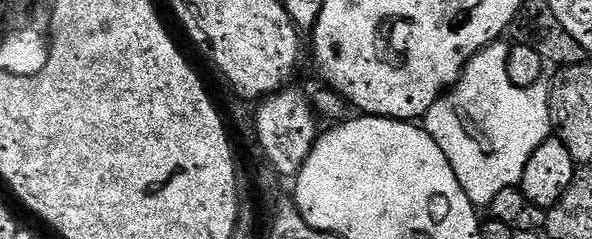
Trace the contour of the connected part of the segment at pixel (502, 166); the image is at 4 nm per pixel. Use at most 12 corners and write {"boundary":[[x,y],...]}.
{"boundary":[[478,51],[422,119],[477,207],[553,132],[545,98]]}

